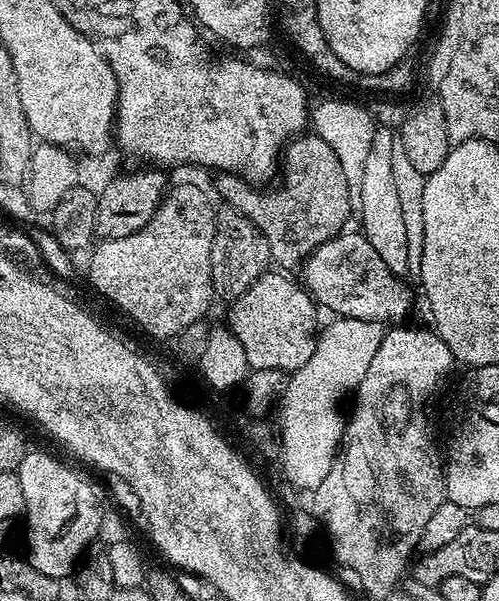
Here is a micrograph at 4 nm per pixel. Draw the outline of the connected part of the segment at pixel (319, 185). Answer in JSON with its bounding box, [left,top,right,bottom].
[215,134,353,269]

